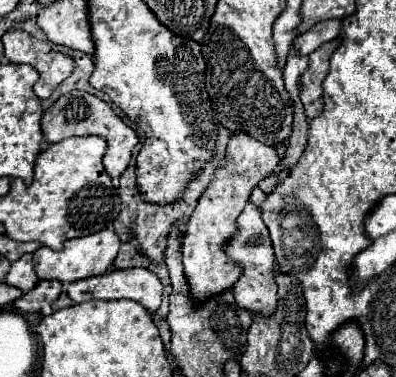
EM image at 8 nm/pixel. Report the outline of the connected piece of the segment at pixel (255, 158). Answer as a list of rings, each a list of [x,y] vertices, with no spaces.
[[[246,132],[230,134],[226,156],[214,170],[214,178],[210,180],[206,192],[200,196],[194,216],[188,220],[188,228],[182,238],[182,254],[184,254],[184,274],[190,284],[190,292],[194,300],[204,300],[206,296],[224,292],[232,288],[232,284],[240,276],[240,266],[234,264],[224,252],[222,244],[230,234],[236,232],[236,218],[244,210],[244,204],[250,198],[252,188],[270,172],[274,172],[280,164],[276,150],[260,140],[248,136]]]

